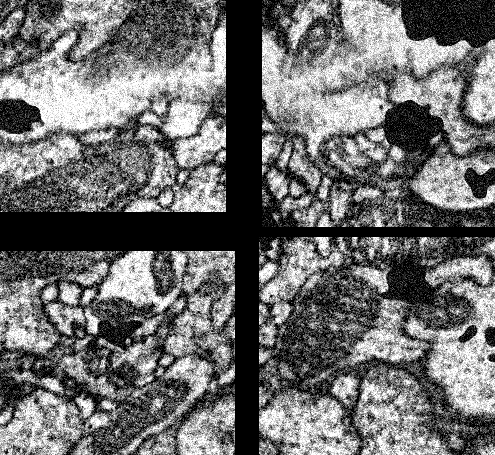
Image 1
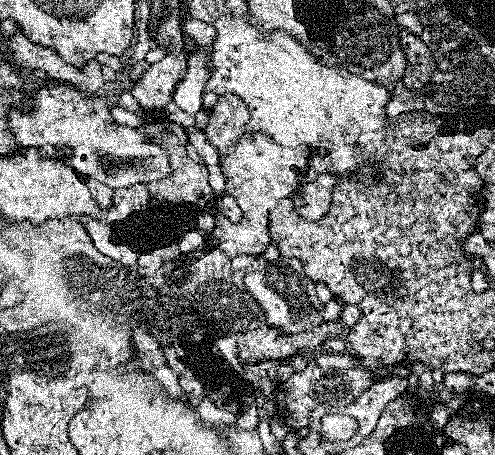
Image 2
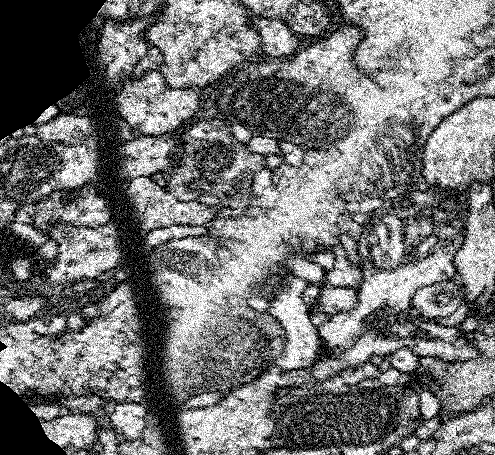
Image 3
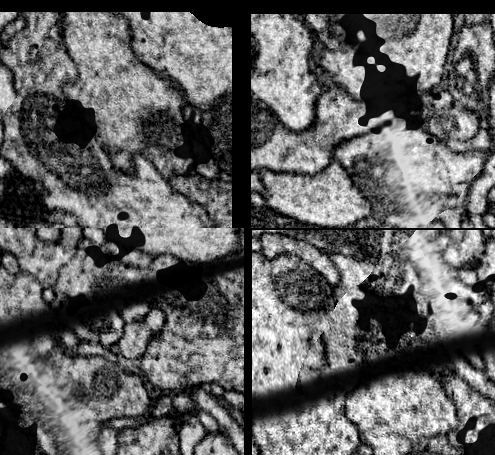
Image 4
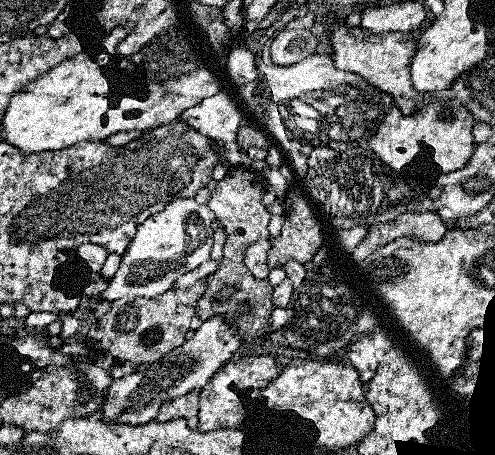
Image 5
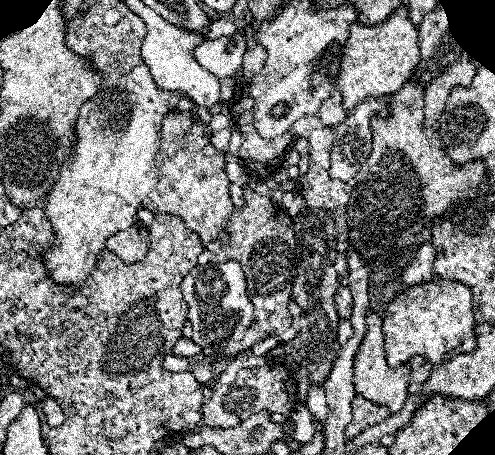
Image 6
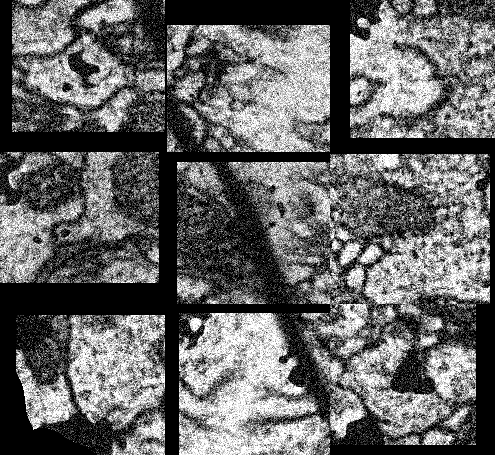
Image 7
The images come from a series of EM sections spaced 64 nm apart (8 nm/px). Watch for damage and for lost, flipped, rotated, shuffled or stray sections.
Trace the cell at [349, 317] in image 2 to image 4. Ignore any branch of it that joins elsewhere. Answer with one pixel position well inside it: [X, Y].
[155, 318]

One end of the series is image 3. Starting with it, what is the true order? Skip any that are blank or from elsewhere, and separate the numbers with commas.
3, 5, 1, 4, 7, 6, 2

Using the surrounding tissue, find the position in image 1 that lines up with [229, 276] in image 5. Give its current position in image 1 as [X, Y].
[194, 322]

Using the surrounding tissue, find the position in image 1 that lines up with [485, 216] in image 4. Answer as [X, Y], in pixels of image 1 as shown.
[290, 125]

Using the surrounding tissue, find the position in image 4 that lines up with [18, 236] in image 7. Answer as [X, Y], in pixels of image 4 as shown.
[268, 331]

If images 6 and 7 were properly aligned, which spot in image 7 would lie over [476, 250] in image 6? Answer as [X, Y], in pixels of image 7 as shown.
[130, 320]

